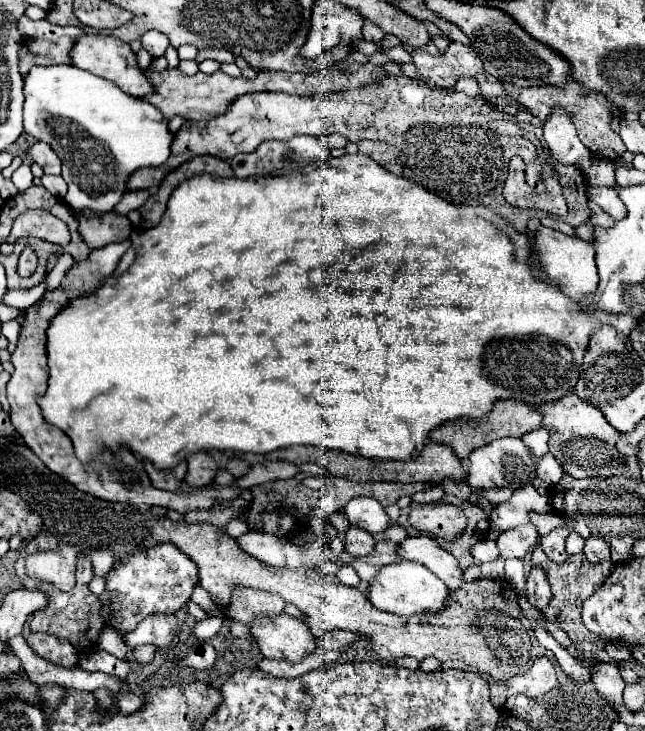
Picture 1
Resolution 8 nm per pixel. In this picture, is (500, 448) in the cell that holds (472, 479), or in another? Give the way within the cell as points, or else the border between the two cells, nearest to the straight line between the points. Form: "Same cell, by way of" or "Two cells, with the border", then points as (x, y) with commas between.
Same cell, by way of (483, 459)

